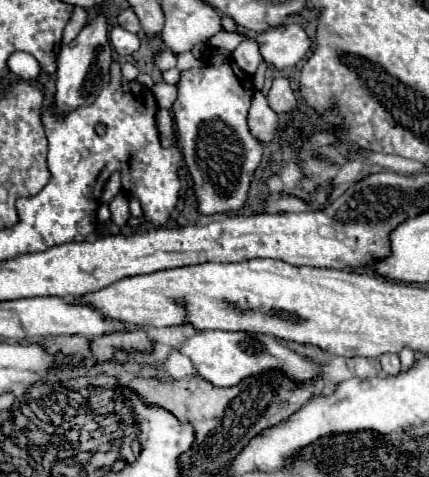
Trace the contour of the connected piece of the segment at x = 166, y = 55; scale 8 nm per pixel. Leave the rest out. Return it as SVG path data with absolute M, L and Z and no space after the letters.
M155 51L153 55L153 61L155 61L155 67L161 69L161 71L167 71L171 67L175 67L177 63L177 57L171 53L171 51Z

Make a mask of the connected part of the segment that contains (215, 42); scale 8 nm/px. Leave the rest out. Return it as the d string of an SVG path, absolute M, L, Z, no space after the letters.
M221 30L208 40L208 44L213 48L224 48L229 52L233 52L243 39L245 39L243 35Z

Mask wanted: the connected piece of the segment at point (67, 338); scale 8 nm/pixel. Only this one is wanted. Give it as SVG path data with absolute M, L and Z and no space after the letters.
M63 335L63 337L47 337L43 341L39 341L45 349L49 351L63 351L67 355L73 355L75 359L81 359L81 357L89 357L89 349L87 349L87 343L89 339L85 337L79 337L79 335Z

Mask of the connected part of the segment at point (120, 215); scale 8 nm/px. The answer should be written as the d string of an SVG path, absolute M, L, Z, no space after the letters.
M117 195L111 203L109 203L109 211L111 211L111 221L119 227L123 227L129 219L129 205L127 205L127 197L125 195Z

